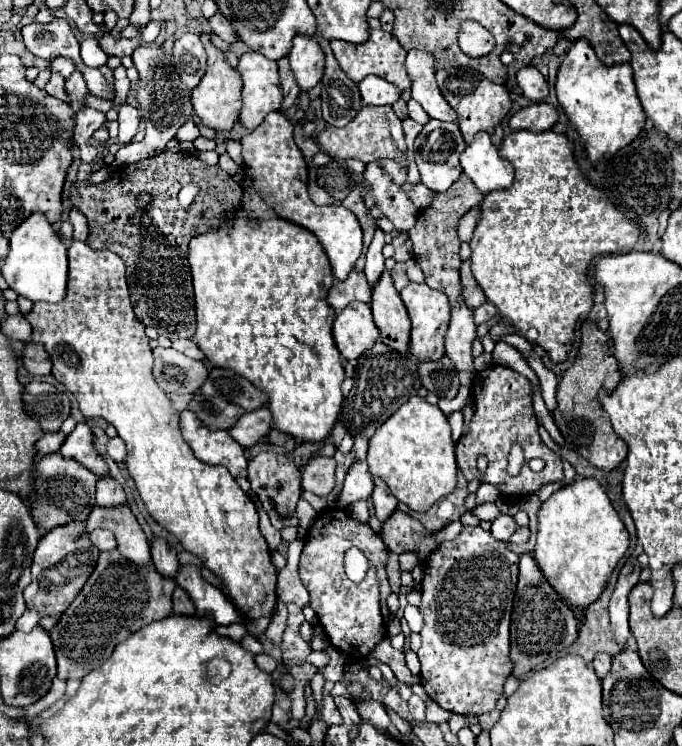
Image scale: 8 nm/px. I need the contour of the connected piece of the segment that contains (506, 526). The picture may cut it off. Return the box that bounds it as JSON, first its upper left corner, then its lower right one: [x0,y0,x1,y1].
[491,515,517,541]

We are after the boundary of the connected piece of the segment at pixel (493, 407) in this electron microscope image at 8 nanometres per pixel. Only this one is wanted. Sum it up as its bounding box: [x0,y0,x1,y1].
[455,365,563,499]

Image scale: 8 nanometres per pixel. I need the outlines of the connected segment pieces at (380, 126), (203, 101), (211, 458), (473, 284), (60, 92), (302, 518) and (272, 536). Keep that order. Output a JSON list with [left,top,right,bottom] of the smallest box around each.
[[317,105,407,167],[191,33,243,131],[181,411,247,477],[461,259,487,309],[45,73,67,101],[297,499,317,529],[259,507,281,551]]

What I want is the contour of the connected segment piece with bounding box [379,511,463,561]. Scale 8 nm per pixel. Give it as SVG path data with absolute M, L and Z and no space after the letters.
M393 511L387 523L381 525L381 539L387 545L391 553L407 553L413 551L419 555L421 561L425 561L442 541L453 540L463 525L460 521L449 523L446 528L438 533L429 533L417 519L413 519L407 513Z

